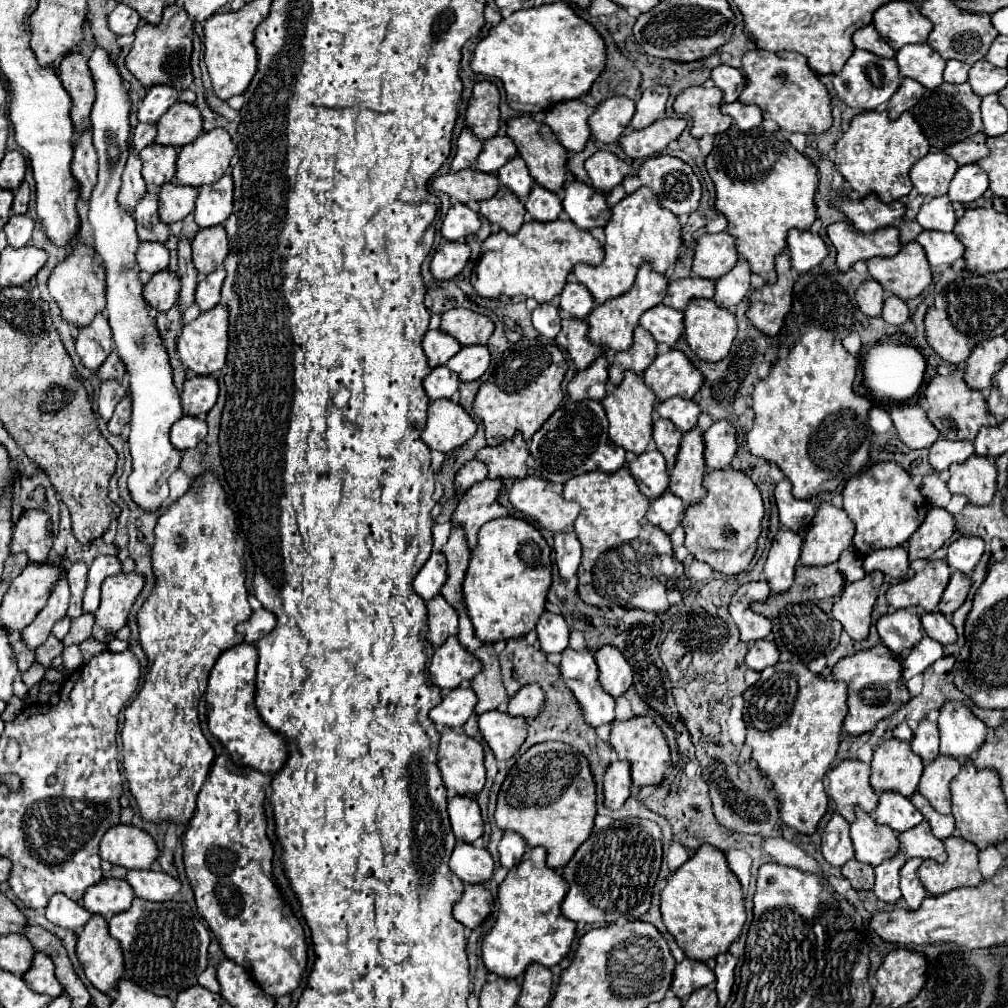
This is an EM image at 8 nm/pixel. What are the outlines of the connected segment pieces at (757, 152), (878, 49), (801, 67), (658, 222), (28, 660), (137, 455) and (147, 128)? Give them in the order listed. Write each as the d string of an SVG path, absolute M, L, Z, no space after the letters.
M731 126L729 130L715 136L713 150L705 158L705 166L717 190L715 208L725 214L729 222L727 232L735 238L737 252L749 262L755 274L763 276L765 282L775 282L777 274L773 262L775 256L785 248L787 230L807 230L817 218L813 202L813 196L817 192L817 168L803 154L799 154L779 132L765 132L759 128L743 132L737 126Z
M867 24L863 28L859 28L855 34L853 34L853 44L855 48L861 48L861 50L869 50L873 54L879 54L883 58L893 58L895 52L887 46L887 42L877 34L875 26L873 24Z
M751 50L743 56L741 70L745 76L745 88L739 94L739 100L759 106L765 120L773 120L779 128L801 134L823 134L831 128L829 92L801 54Z
M639 188L637 192L625 196L611 208L611 222L607 222L605 226L603 248L605 260L599 266L577 264L573 268L577 282L567 282L561 292L561 308L567 310L573 318L585 318L593 308L593 300L597 304L603 304L609 298L625 294L633 286L635 274L643 262L651 264L651 268L661 274L671 264L675 264L681 248L681 226L671 210L659 206L651 190Z
M19 638L17 642L13 642L13 650L17 654L17 664L19 664L19 670L25 672L33 662L35 662L35 654L31 648L25 646L25 642Z
M99 44L87 60L91 70L91 78L95 84L95 104L91 110L93 124L93 144L99 154L99 182L89 200L89 224L95 234L95 250L107 272L107 314L113 330L113 340L117 352L129 374L129 392L133 400L133 416L129 422L129 448L133 458L133 470L127 478L127 490L131 500L147 512L157 512L167 504L169 484L167 478L179 468L181 452L171 446L169 430L183 416L181 398L177 388L173 386L171 366L167 358L167 350L161 342L161 336L155 328L155 318L149 312L143 296L139 270L135 262L137 252L137 232L133 216L123 210L117 202L117 192L121 188L121 174L127 162L129 146L129 112L131 112L131 96L123 86L123 78L109 54Z
M139 122L137 128L133 130L133 142L137 150L143 150L145 146L155 142L155 134L157 134L157 126L149 124L149 122Z

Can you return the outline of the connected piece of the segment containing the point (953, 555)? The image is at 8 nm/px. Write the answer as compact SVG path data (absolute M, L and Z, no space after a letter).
M961 536L957 538L947 552L947 562L951 568L971 574L971 570L977 566L979 558L983 556L983 546L985 542L977 536Z

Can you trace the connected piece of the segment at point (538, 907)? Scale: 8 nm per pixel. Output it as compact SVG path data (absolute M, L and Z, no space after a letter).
M505 832L499 842L499 860L501 866L509 870L509 874L499 884L497 922L493 930L483 938L481 946L487 970L505 978L521 976L531 962L539 962L551 968L567 956L575 938L575 922L563 918L561 914L561 902L567 894L567 882L545 864L543 848L531 848L527 852L525 848L527 842L517 832Z

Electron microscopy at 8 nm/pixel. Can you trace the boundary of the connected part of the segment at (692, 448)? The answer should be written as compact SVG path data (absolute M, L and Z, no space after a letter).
M693 428L683 436L681 450L677 454L677 464L671 472L671 484L669 490L679 496L685 506L697 504L705 498L703 488L703 474L705 474L705 462L703 462L703 438L701 430Z

